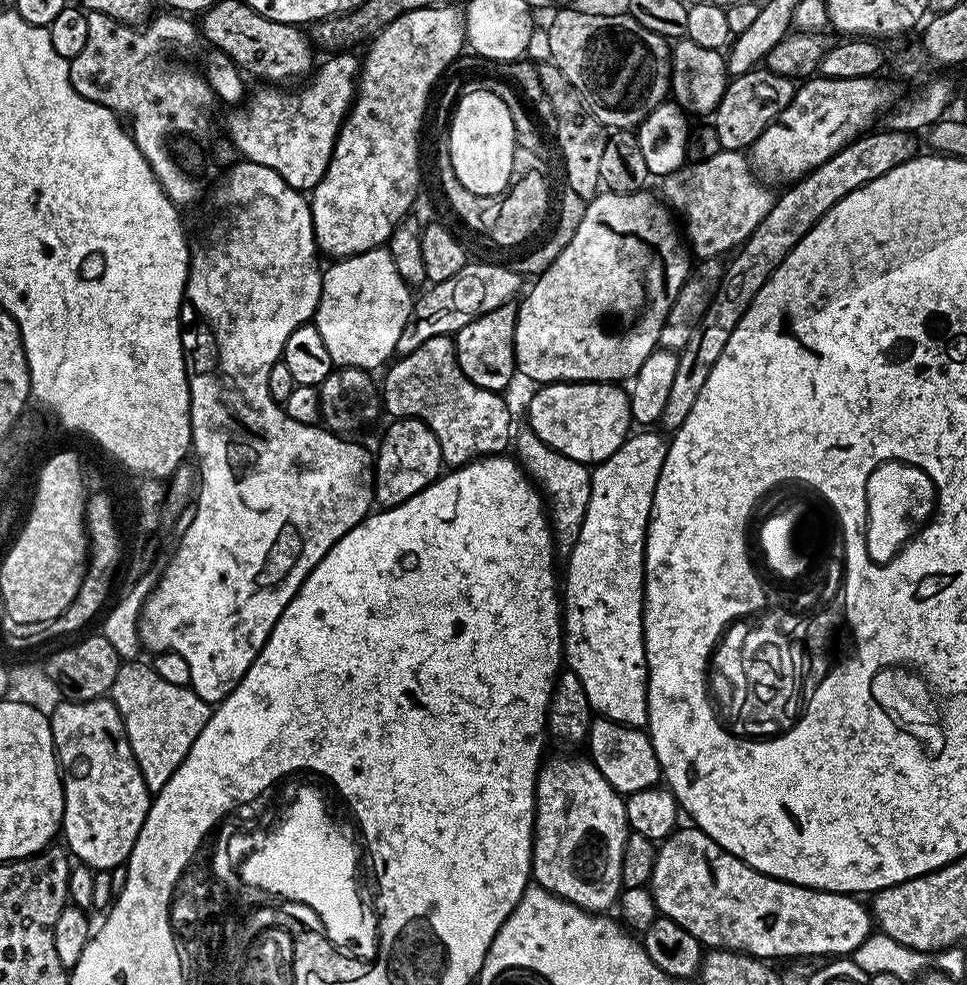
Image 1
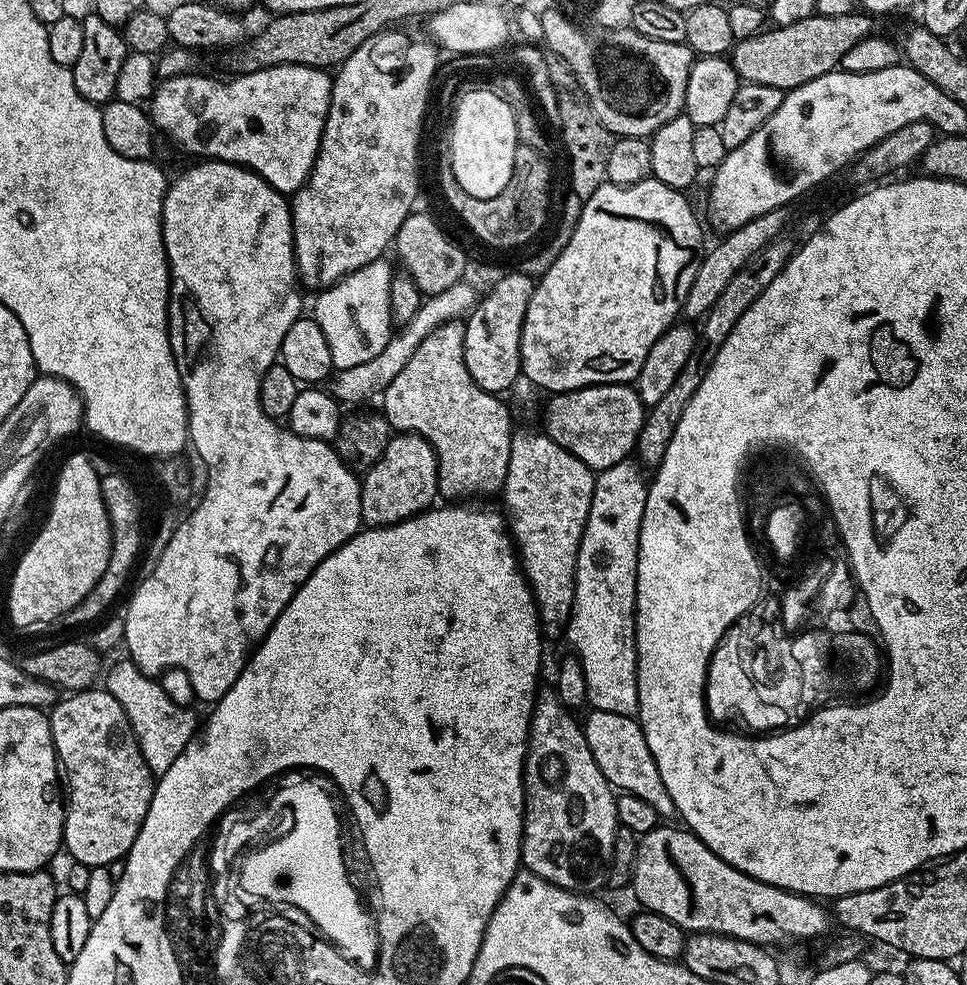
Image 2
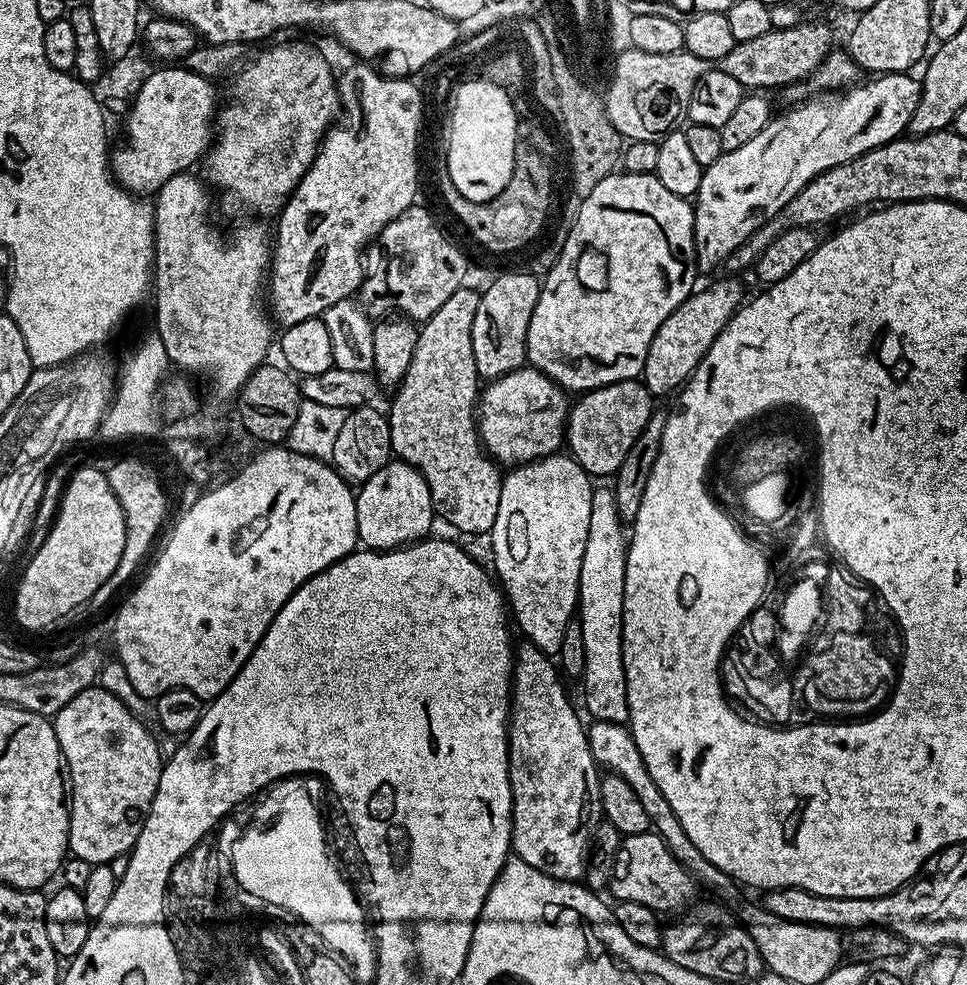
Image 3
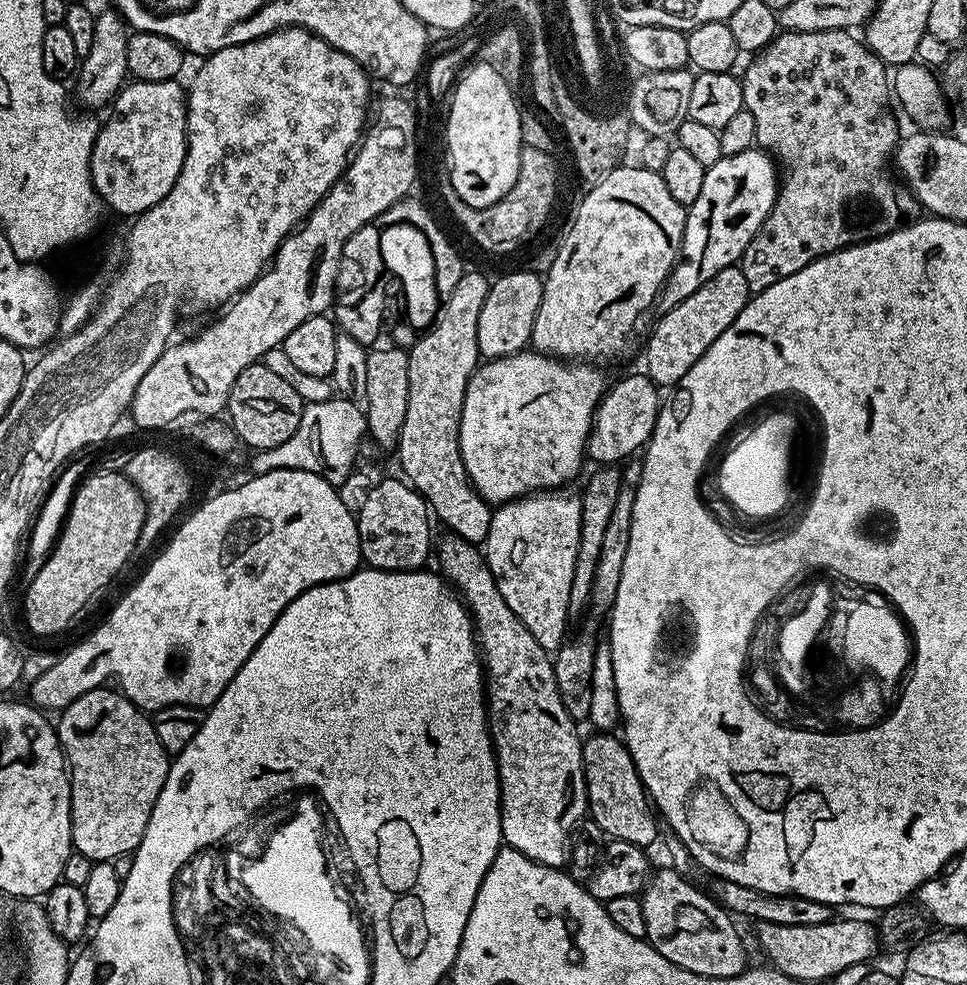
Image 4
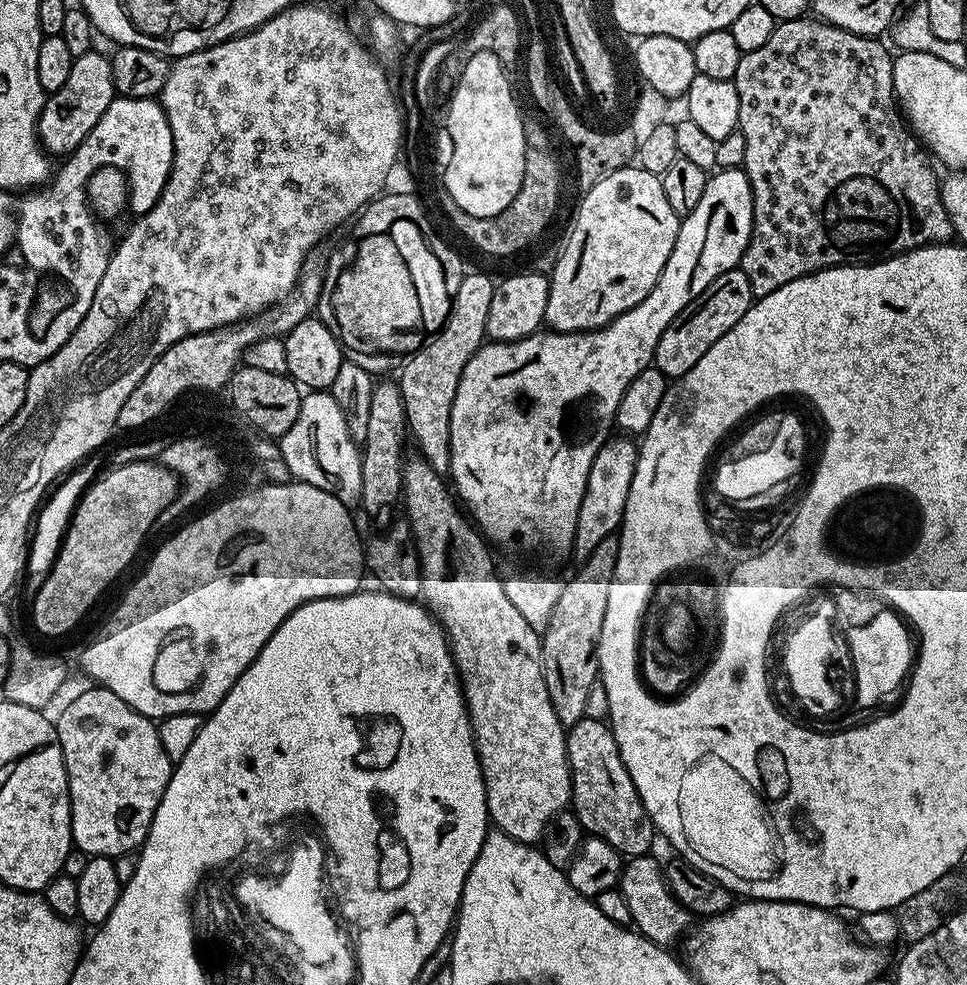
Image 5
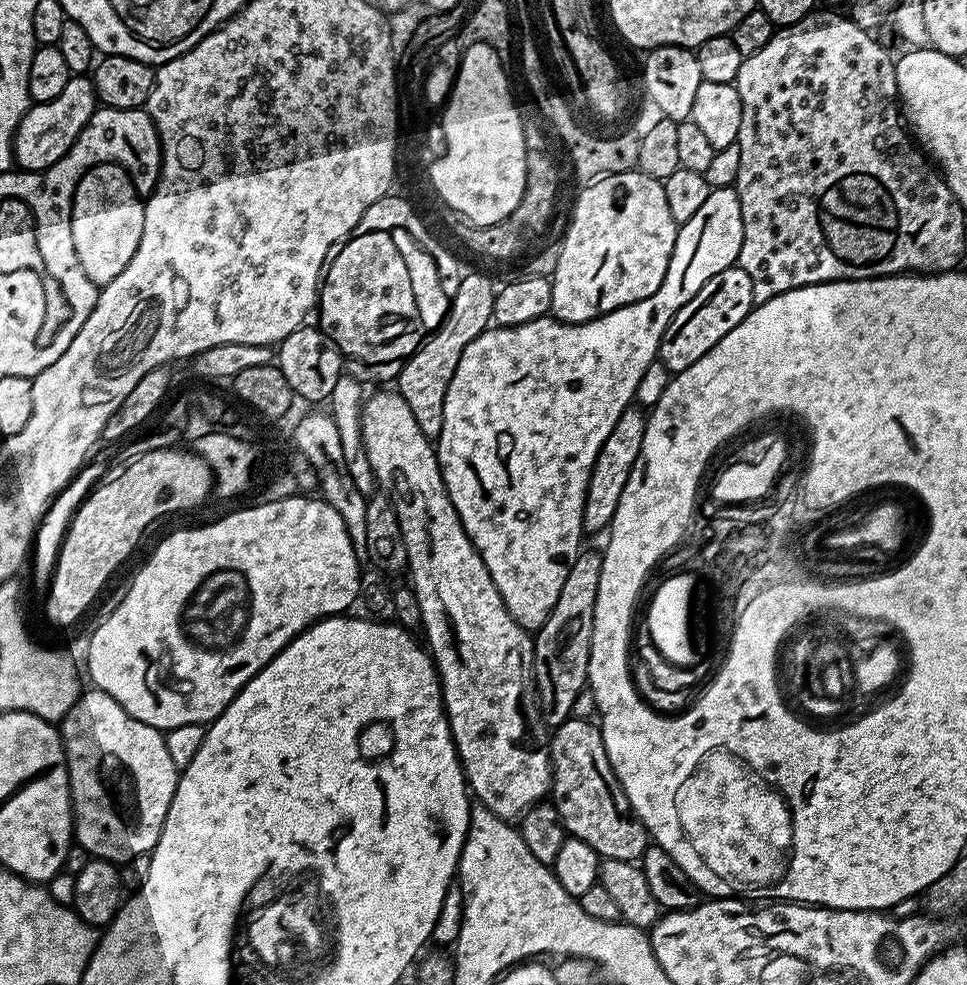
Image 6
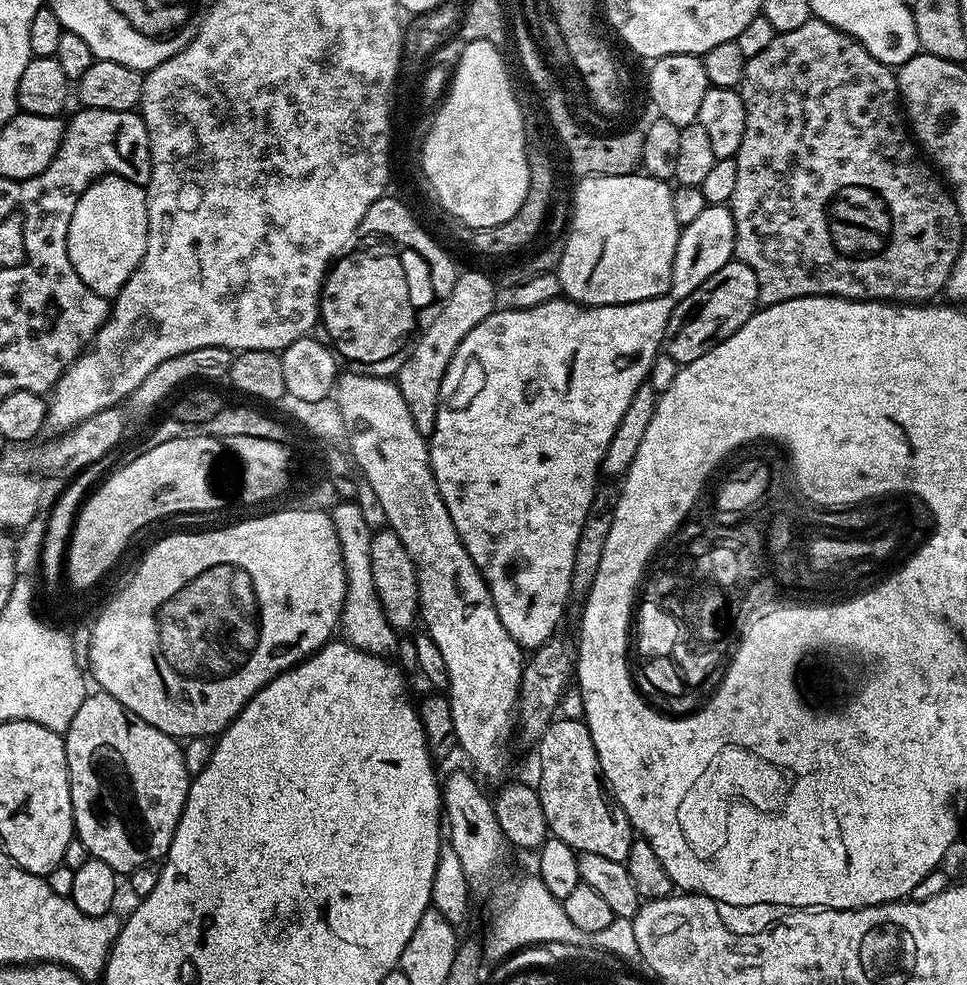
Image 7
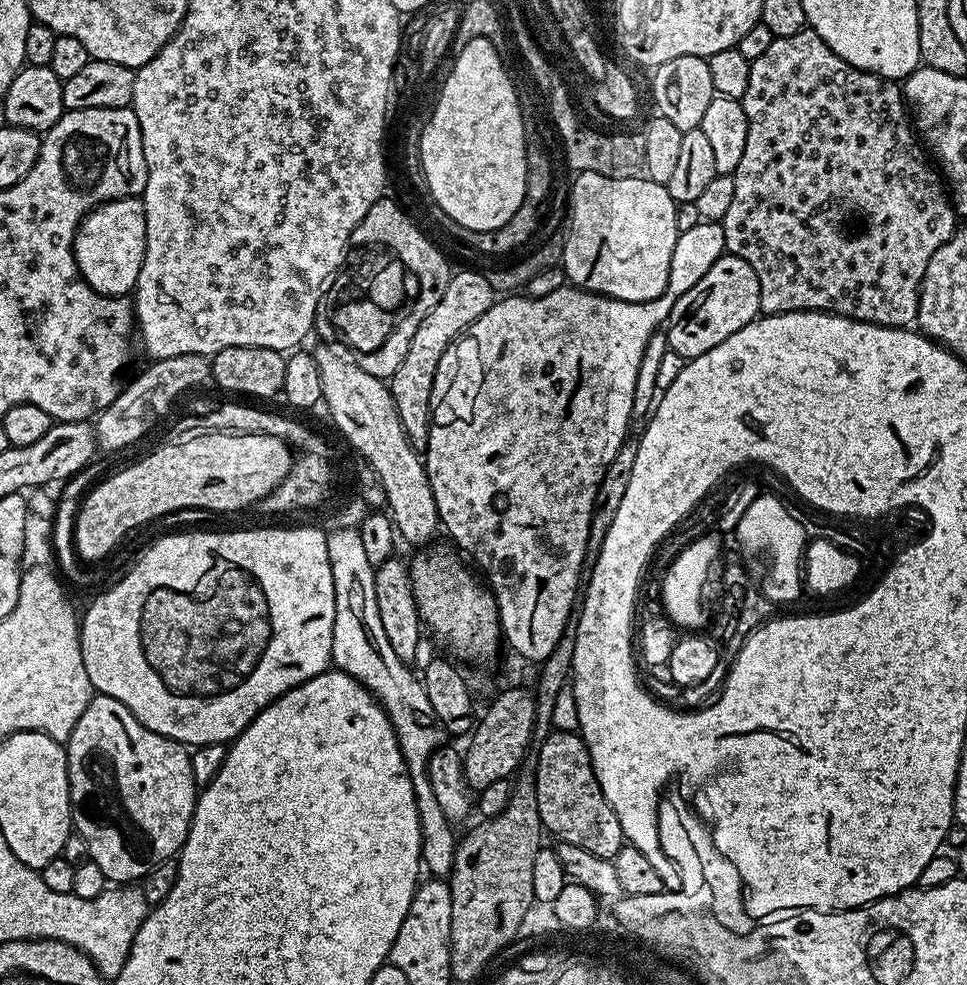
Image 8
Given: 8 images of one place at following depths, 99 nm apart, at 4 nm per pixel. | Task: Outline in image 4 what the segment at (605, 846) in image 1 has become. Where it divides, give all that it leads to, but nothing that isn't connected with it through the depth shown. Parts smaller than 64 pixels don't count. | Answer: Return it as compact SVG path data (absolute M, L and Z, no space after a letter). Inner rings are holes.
M447 538L448 540L439 541L438 556L440 552L440 568L445 580L449 585L462 597L465 604L468 605L468 611L472 614L472 623L479 647L482 649L482 663L486 673L486 707L490 717L490 731L494 737L494 747L496 750L496 769L500 775L500 835L503 843L507 847L518 850L522 854L526 854L526 858L530 858L539 864L545 864L551 868L563 869L570 859L570 837L575 833L578 825L585 819L588 812L588 791L586 790L586 778L584 777L584 746L582 736L576 733L578 728L577 721L570 718L570 714L566 714L566 706L562 706L562 698L558 694L558 684L554 678L554 670L552 669L553 657L550 652L543 649L542 646L534 640L534 637L526 626L519 621L514 612L506 606L506 601L502 598L501 591L495 585L495 580L491 576L487 562L484 559L481 549L477 545L468 543L467 540L459 538Z

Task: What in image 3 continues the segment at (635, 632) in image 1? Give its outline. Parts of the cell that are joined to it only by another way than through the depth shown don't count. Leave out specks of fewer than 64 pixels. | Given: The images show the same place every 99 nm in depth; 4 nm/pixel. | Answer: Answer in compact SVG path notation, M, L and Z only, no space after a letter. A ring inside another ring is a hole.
M597 487L590 506L590 530L586 539L586 550L582 557L578 619L582 626L582 646L586 646L584 704L593 721L627 725L630 706L626 698L626 670L622 662L622 618L624 617L624 591L626 590L626 558L628 541L625 521L621 520L616 505L616 494L611 487Z

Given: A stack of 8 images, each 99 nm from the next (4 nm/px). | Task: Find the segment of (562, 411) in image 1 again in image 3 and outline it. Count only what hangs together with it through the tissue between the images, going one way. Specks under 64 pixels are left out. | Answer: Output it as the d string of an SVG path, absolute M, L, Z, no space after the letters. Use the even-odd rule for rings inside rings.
M639 379L623 380L583 393L568 410L566 448L592 478L615 477L630 446L642 434L642 426L654 411L654 397ZM569 448L569 449L568 449Z

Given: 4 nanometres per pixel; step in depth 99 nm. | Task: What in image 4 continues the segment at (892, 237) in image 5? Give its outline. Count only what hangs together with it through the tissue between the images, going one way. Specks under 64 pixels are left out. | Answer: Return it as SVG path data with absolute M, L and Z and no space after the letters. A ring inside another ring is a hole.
M842 29L822 30L821 32L812 33L781 31L772 43L765 46L762 51L755 53L751 60L752 65L745 72L742 72L744 108L754 118L756 144L767 152L773 161L783 169L778 180L774 206L770 210L766 222L762 222L758 234L754 234L750 246L746 246L744 255L738 261L738 266L746 278L749 293L755 294L774 286L774 282L782 282L782 278L790 278L790 274L798 274L798 270L810 266L810 262L814 262L818 258L828 256L832 252L837 252L843 248L849 248L852 244L877 240L880 236L890 234L895 228L909 223L917 215L918 205L907 184L897 179L890 167L894 160L896 146L902 139L902 131L900 132L895 118L892 117L891 110L888 109L888 100L890 104L889 69L868 49L867 44L859 35Z

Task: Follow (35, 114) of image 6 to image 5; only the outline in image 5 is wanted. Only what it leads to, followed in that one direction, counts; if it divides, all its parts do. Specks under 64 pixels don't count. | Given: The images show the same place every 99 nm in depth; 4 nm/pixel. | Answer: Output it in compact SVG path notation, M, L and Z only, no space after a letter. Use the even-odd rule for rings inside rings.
M93 50L73 59L70 66L70 78L62 85L62 90L51 93L45 99L44 108L36 123L36 134L45 152L53 157L67 157L94 130L98 118L106 114L106 106L115 100L118 93L114 86L114 70L111 59L103 56L99 50Z

